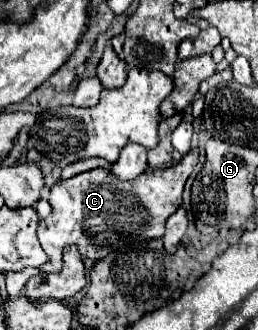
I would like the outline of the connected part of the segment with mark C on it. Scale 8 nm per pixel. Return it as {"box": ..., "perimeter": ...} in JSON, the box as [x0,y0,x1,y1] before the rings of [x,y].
{"box":[38,149,198,273],"perimeter":[[[192,149],[188,155],[182,157],[178,165],[162,167],[162,169],[148,169],[132,181],[120,181],[108,169],[92,169],[76,177],[60,179],[58,183],[54,183],[50,187],[50,197],[48,197],[52,205],[52,213],[40,219],[38,223],[38,241],[48,255],[48,263],[42,267],[42,271],[46,273],[56,271],[62,265],[62,249],[66,245],[76,245],[78,251],[86,259],[98,261],[98,259],[104,259],[110,251],[120,249],[122,245],[132,245],[138,241],[162,237],[166,219],[170,217],[170,213],[174,213],[182,205],[182,189],[184,189],[186,179],[194,171],[196,163],[198,163],[198,149]]]}

